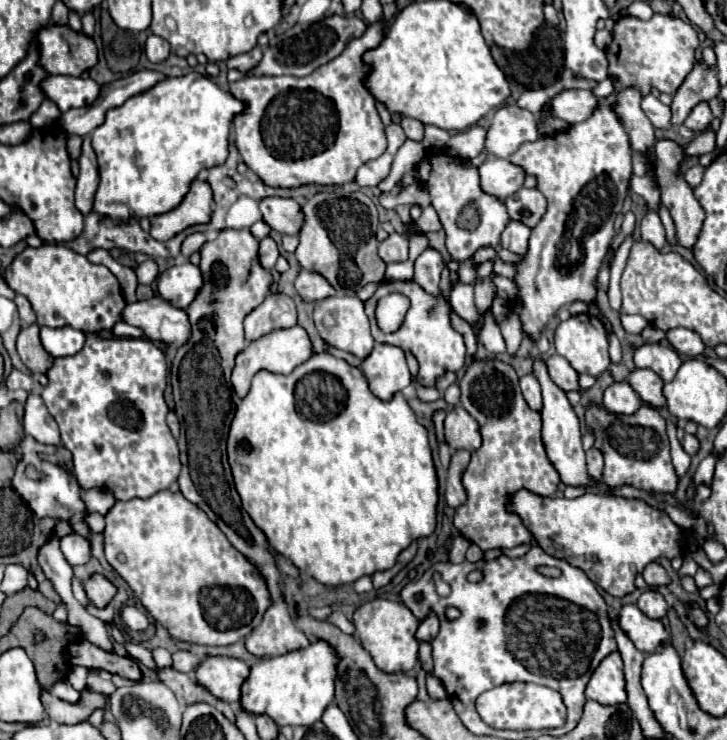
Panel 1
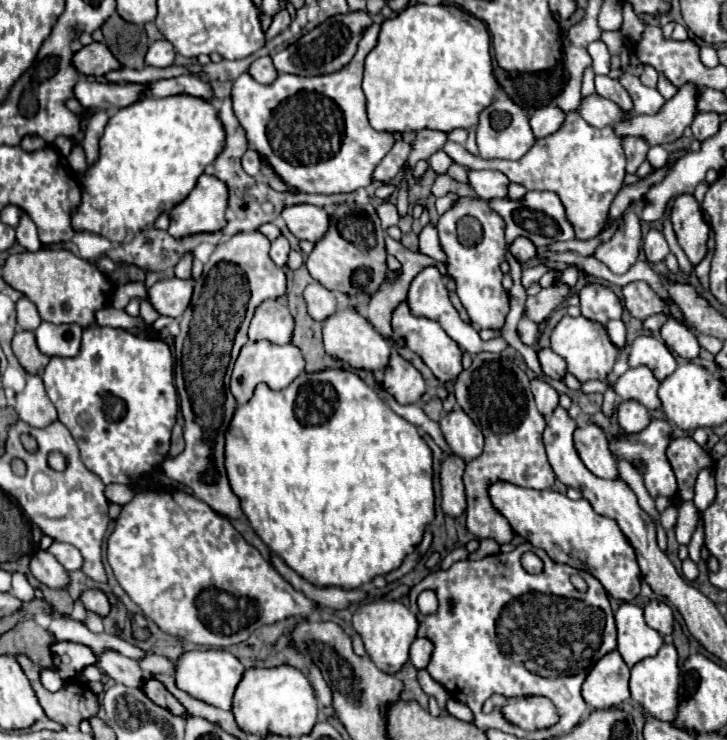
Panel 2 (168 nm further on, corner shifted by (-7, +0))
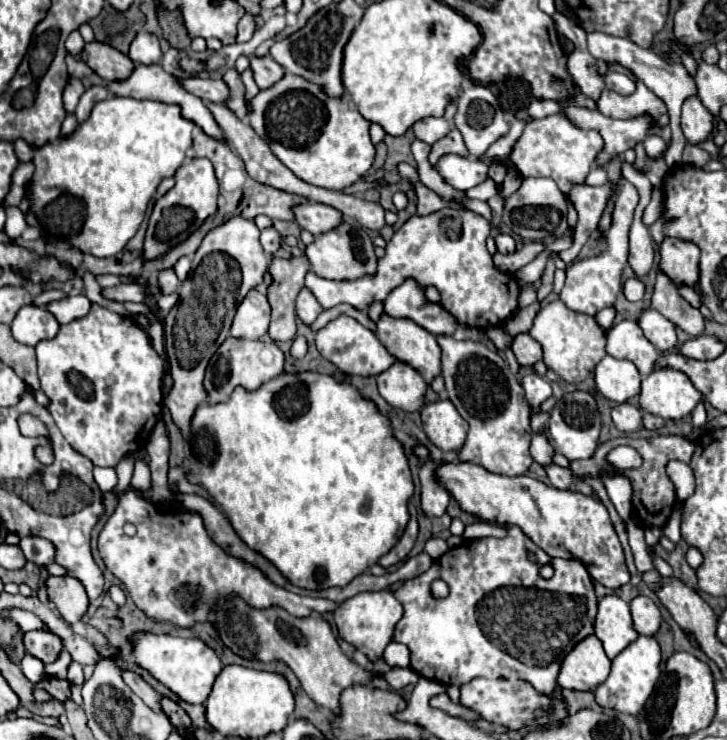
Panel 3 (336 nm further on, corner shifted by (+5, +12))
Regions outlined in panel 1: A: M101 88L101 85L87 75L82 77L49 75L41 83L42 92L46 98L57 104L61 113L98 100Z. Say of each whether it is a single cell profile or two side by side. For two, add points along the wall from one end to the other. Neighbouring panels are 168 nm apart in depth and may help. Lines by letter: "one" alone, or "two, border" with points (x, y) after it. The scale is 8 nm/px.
A: one

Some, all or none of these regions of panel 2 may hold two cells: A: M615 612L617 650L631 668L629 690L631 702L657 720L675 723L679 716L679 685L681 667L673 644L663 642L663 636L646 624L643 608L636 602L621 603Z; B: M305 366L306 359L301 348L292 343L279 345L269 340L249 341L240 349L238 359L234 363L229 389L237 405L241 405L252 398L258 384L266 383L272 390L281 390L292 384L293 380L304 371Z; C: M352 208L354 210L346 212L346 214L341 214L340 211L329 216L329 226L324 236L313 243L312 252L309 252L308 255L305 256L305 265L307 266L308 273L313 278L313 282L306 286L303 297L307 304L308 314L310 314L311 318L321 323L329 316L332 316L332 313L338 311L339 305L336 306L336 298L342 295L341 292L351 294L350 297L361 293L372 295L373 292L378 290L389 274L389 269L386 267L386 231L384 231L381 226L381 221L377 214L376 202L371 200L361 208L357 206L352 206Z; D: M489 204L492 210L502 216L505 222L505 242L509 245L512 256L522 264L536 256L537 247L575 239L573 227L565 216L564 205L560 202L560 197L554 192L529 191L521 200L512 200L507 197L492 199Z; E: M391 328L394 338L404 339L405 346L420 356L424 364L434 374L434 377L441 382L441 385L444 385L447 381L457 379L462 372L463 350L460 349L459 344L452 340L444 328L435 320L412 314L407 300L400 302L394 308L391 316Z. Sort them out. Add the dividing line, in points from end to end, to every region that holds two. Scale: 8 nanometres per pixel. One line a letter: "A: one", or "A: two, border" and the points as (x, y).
A: two, border (664, 642), (654, 655), (641, 659), (631, 669)
B: one
C: two, border (313, 281), (319, 281), (327, 289), (333, 290), (338, 295)
D: two, border (510, 245), (519, 235), (525, 235), (537, 246)
E: one

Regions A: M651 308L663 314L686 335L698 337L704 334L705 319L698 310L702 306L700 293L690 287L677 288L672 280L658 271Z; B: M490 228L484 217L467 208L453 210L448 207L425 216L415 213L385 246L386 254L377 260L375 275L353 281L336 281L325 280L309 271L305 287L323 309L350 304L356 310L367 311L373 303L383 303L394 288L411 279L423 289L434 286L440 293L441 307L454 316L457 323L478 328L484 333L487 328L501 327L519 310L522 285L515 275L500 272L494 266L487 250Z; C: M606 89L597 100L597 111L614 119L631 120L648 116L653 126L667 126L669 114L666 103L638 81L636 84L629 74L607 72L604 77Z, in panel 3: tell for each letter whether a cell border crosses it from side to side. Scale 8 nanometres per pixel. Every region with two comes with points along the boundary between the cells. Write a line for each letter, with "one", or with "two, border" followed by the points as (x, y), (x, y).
A: two, border (678, 288), (678, 292), (697, 309)
B: one
C: two, border (637, 83), (635, 90), (629, 94), (606, 89)

